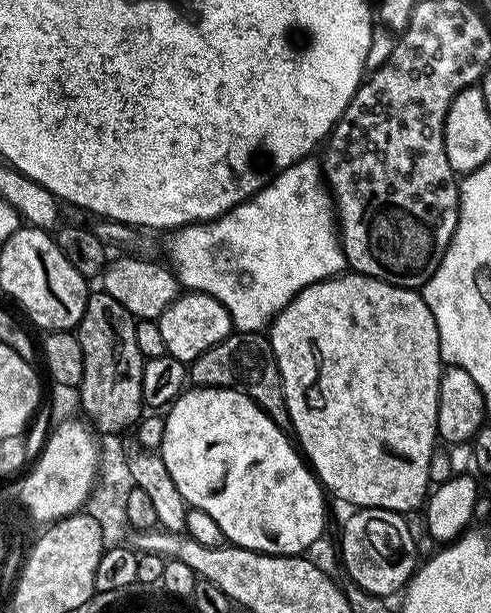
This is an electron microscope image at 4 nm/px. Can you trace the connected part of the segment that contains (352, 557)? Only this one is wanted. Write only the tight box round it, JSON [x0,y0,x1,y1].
[343,507,417,595]

